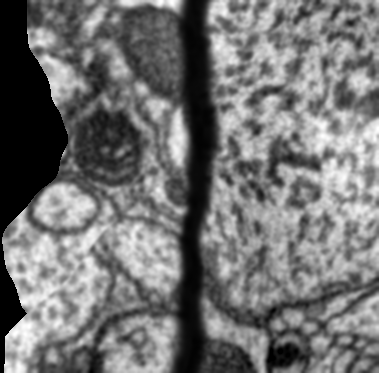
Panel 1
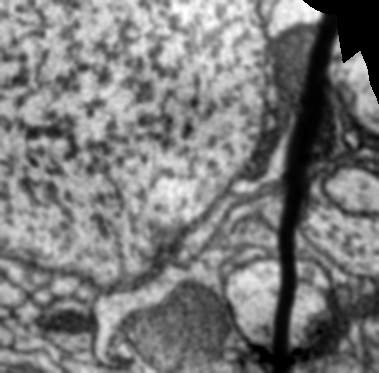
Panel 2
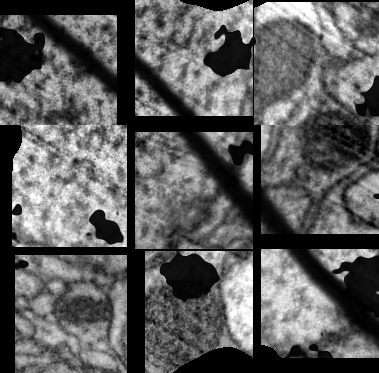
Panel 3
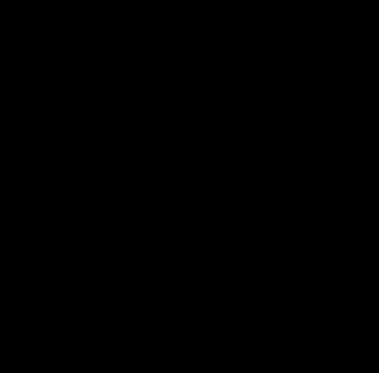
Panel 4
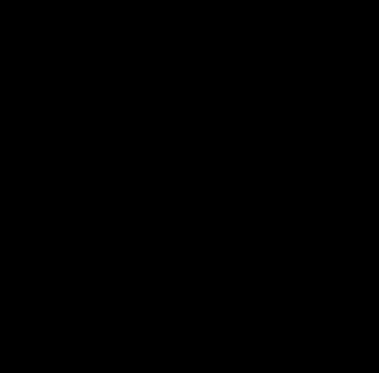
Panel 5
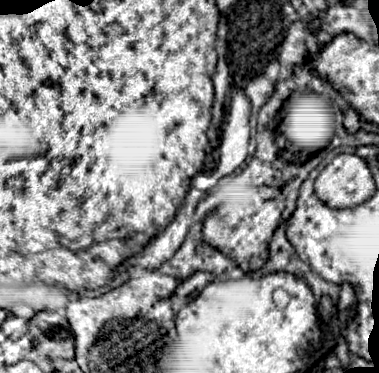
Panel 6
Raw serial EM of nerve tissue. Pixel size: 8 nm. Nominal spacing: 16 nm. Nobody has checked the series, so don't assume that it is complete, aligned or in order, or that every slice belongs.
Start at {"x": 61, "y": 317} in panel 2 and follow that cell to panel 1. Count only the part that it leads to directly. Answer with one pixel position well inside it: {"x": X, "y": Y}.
{"x": 288, "y": 354}

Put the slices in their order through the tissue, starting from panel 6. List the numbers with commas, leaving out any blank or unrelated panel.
6, 1, 2, 3

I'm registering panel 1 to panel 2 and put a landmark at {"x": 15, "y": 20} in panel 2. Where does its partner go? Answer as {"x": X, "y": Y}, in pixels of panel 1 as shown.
{"x": 360, "y": 18}

